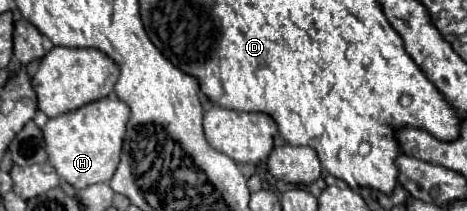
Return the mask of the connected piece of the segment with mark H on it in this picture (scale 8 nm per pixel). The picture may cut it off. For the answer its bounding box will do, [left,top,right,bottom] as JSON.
[42,97,130,189]

